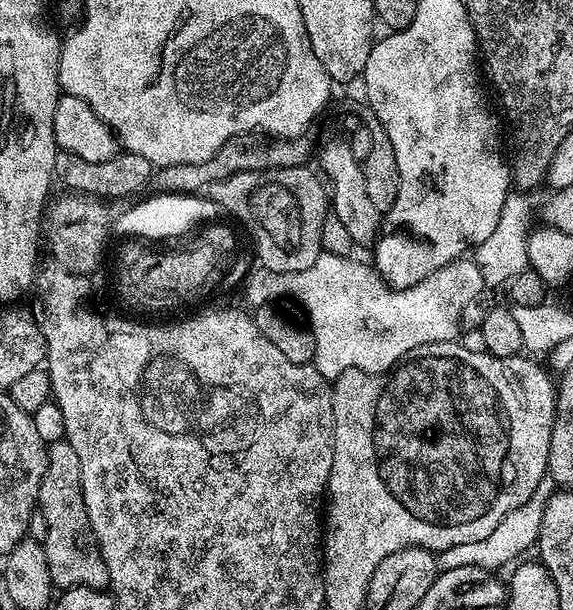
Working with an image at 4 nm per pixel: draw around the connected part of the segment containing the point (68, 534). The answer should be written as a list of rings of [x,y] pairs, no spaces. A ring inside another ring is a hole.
[[[65,439],[47,445],[47,470],[41,479],[37,509],[41,517],[43,513],[43,525],[47,528],[47,534],[42,534],[41,540],[52,586],[63,591],[77,587],[106,590],[111,580],[85,507],[81,459]]]

